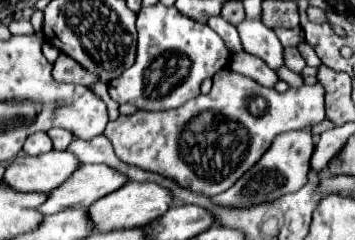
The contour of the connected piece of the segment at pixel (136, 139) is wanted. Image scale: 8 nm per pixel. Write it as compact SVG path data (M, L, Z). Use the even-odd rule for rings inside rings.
M225 68L213 76L213 88L207 96L197 96L177 110L139 110L133 116L119 116L107 124L105 136L109 136L123 162L173 178L195 192L217 196L231 188L267 152L275 136L319 124L325 118L324 95L321 82L277 92ZM199 114L213 122L215 136L207 136L209 130L205 122L199 122Z

